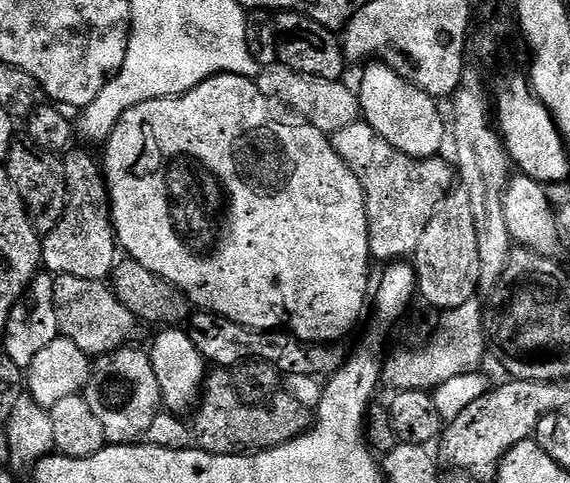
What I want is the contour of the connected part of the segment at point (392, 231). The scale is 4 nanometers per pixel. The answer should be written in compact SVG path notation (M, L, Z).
M364 121L344 125L344 129L333 132L332 138L336 153L340 153L366 190L371 256L385 261L413 256L424 229L428 229L428 221L432 221L436 209L455 186L455 168L442 157L413 159L408 153L400 153Z

